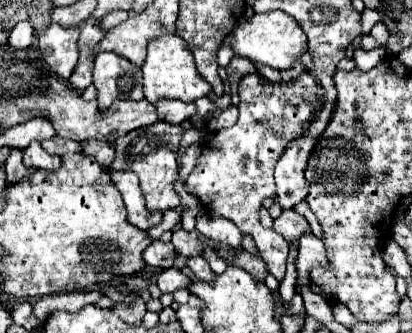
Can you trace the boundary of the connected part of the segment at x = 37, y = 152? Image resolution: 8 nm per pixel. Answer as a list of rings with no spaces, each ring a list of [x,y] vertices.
[[[33,142],[23,150],[23,162],[29,168],[37,168],[37,170],[57,170],[61,166],[61,158],[59,156],[51,156],[41,148],[41,142]]]

